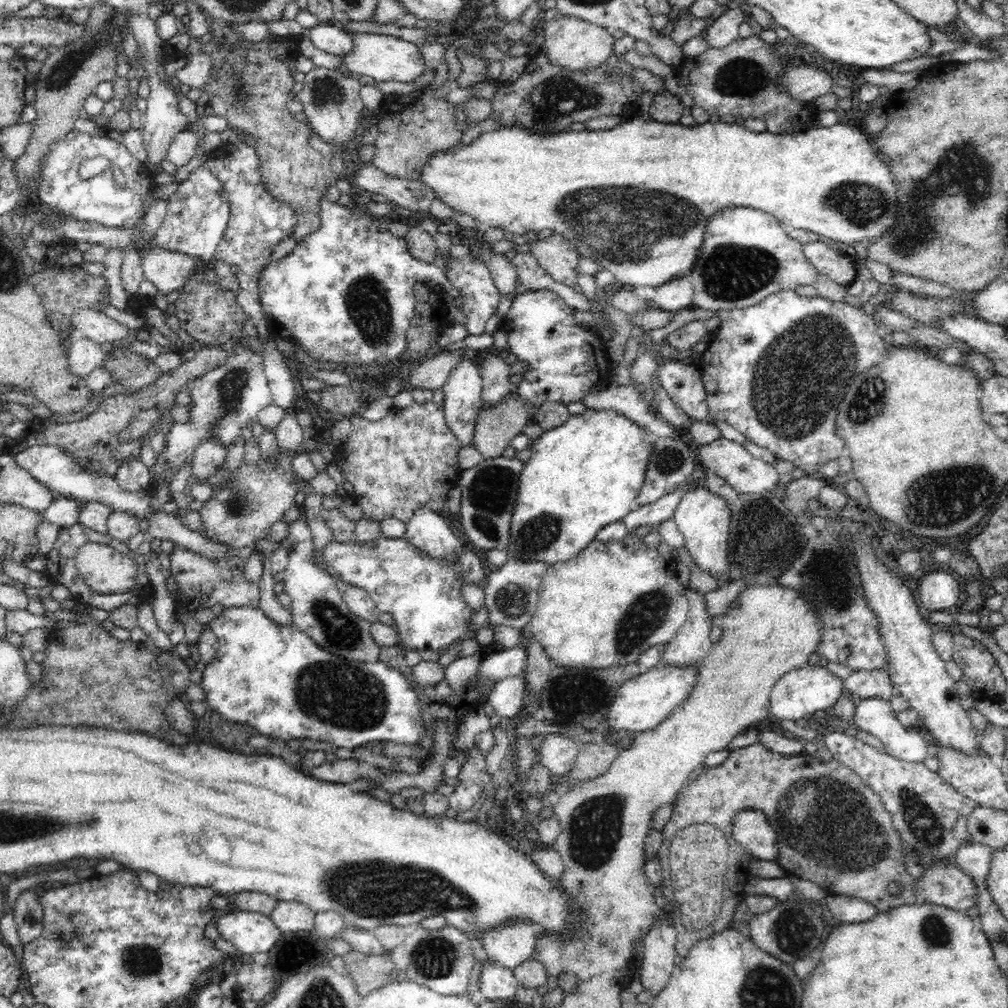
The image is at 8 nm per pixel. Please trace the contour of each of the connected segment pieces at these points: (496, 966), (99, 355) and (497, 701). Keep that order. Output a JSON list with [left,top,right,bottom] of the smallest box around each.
[[478,959,520,1002],[70,336,106,378],[488,675,526,718]]

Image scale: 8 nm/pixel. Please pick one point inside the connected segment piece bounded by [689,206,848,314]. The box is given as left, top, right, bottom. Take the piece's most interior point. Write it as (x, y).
(746, 255)

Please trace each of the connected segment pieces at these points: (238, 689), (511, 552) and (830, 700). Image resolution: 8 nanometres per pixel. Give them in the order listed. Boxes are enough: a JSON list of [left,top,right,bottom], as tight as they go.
[[199,606,426,749],[506,410,656,564],[769,663,844,720]]

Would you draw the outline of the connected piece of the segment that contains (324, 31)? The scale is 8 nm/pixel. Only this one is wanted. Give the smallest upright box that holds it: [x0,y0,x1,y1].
[308,25,353,55]

